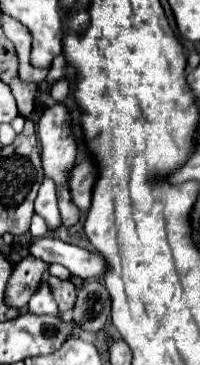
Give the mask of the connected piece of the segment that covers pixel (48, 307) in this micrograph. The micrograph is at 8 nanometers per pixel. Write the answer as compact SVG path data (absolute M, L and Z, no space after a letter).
M44 277L40 289L38 289L38 291L34 293L34 297L30 299L28 309L30 309L30 313L38 313L38 315L46 315L46 313L50 313L50 315L60 315L60 311L58 311L54 299L52 299L52 295L50 295L50 289L48 289L46 279L48 279L48 277Z

